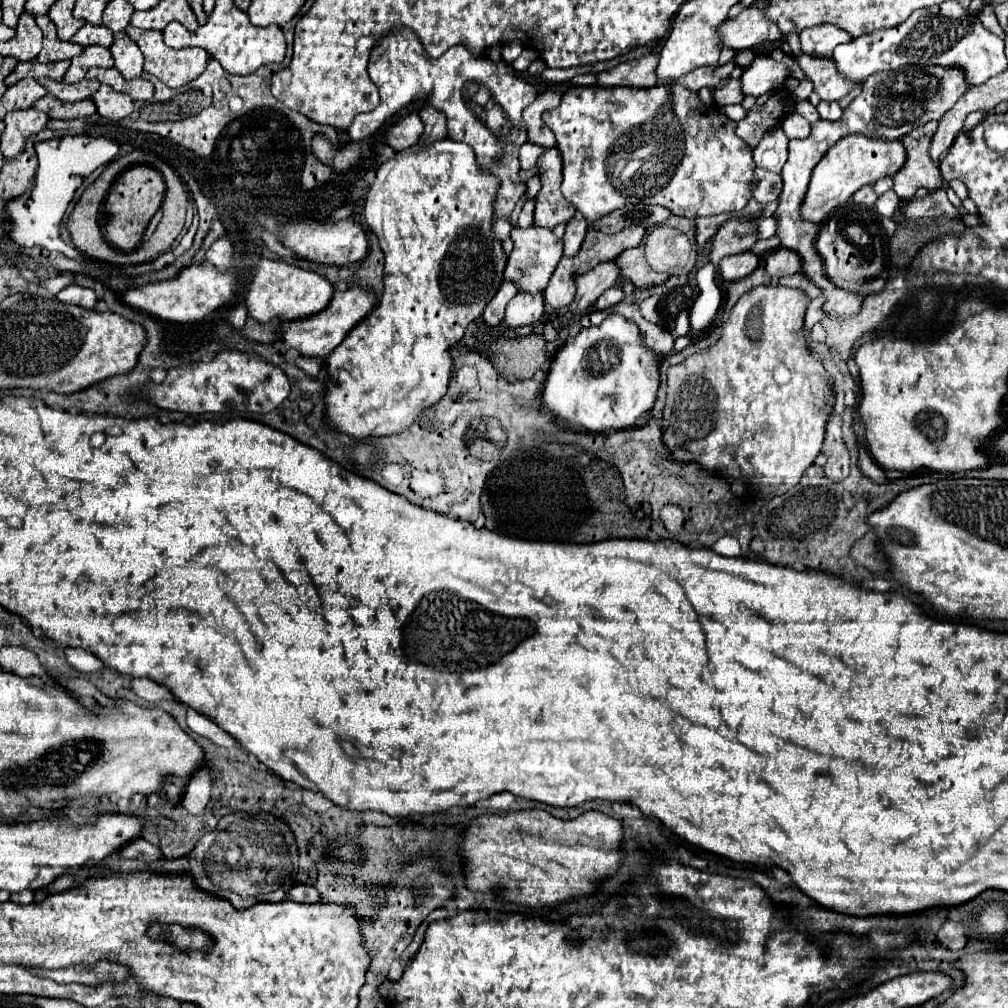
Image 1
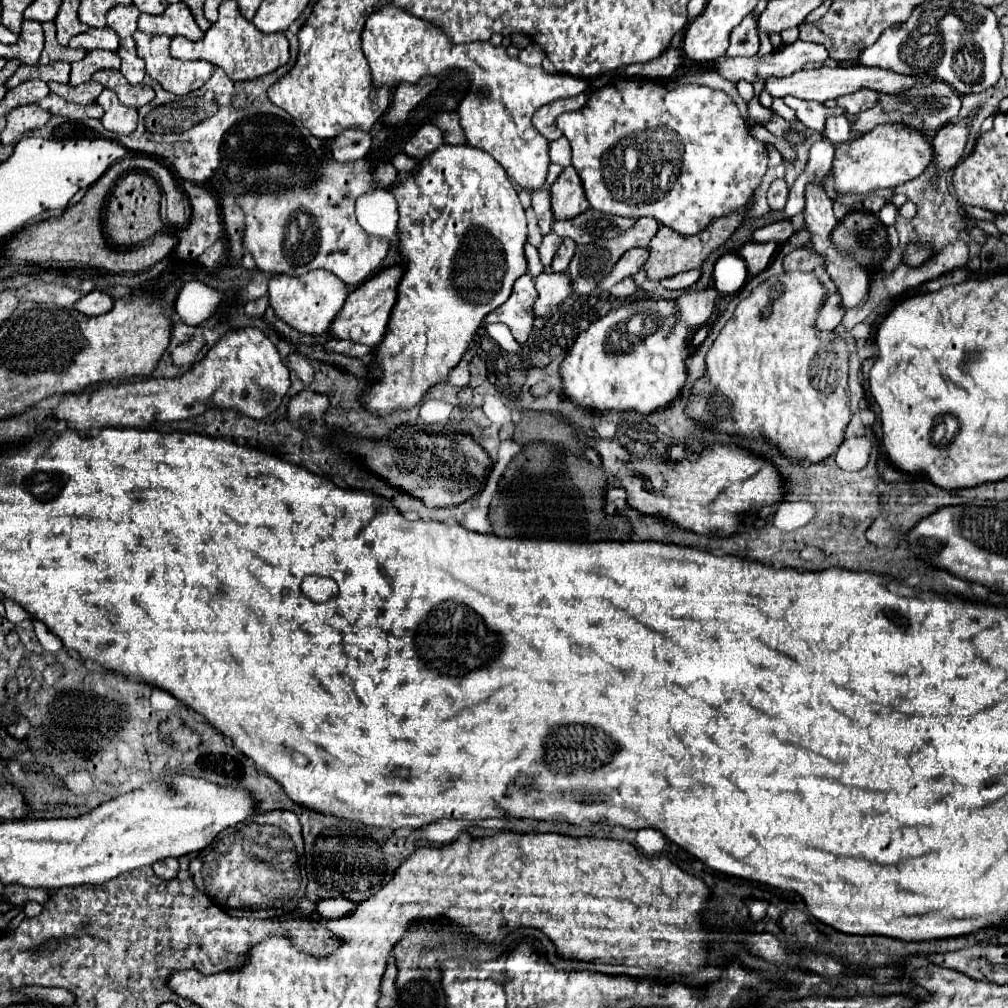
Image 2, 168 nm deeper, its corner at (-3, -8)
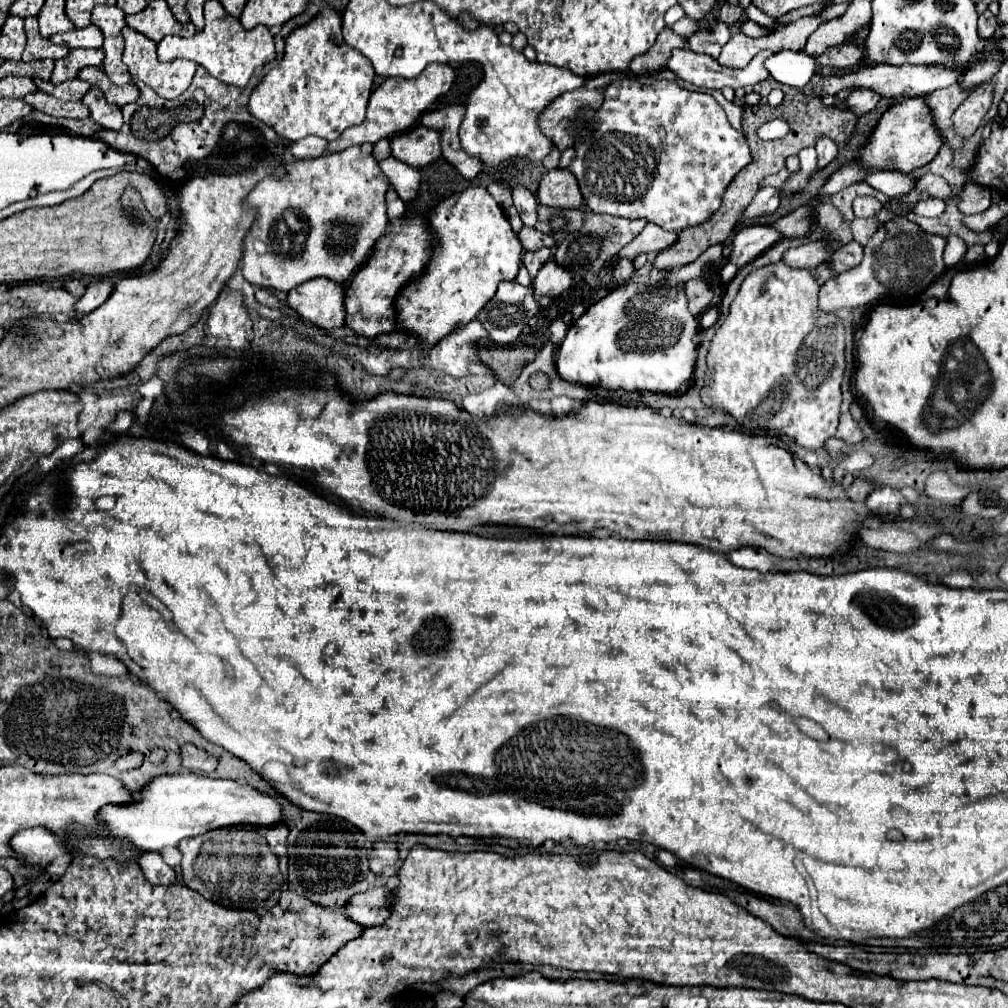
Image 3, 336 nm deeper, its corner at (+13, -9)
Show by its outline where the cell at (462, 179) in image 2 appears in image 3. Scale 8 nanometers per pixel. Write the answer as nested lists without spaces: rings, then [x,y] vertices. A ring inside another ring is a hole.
[[[484,186],[466,188],[426,212],[430,230],[440,240],[426,272],[410,282],[396,300],[398,326],[424,340],[424,348],[442,340],[456,326],[476,318],[492,300],[502,280],[516,280],[522,244],[510,222]]]

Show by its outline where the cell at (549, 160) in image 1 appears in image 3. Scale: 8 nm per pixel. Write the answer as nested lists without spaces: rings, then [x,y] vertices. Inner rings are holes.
[[[548,170],[538,188],[538,202],[556,208],[580,208],[584,198],[570,170]]]

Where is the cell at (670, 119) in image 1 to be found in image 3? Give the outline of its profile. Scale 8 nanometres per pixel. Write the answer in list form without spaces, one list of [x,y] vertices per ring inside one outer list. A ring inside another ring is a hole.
[[[626,78],[626,80],[612,82],[610,86],[602,88],[602,92],[604,92],[604,104],[602,104],[602,108],[600,110],[584,110],[582,112],[582,116],[586,118],[586,122],[590,126],[594,126],[594,136],[588,142],[580,142],[580,144],[574,146],[576,148],[576,160],[570,166],[570,172],[576,176],[578,186],[580,186],[582,194],[584,194],[586,208],[590,208],[592,212],[598,212],[598,214],[612,214],[612,216],[624,216],[624,218],[646,218],[648,222],[658,224],[660,228],[670,230],[670,232],[682,232],[684,228],[692,228],[696,224],[706,222],[720,208],[722,194],[724,194],[726,186],[730,184],[730,180],[744,166],[748,166],[750,160],[752,160],[750,148],[748,148],[748,142],[746,142],[744,134],[738,132],[738,130],[734,130],[728,124],[722,106],[710,94],[688,92],[688,90],[680,88],[676,82],[668,82],[668,80],[658,80],[654,84],[642,84],[638,80],[628,80]]]

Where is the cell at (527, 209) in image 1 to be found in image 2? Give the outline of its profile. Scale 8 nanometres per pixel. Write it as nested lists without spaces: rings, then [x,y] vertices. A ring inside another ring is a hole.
[[[534,191],[532,193],[532,209],[536,213],[540,233],[546,235],[548,231],[552,231],[554,219],[552,219],[552,211],[550,211],[550,193],[548,191]]]

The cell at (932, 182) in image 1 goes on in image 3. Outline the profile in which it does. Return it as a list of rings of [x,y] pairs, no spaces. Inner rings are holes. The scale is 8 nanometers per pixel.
[[[994,84],[976,86],[976,88],[968,94],[968,98],[964,100],[964,104],[962,104],[962,106],[956,110],[956,114],[954,114],[956,132],[958,132],[960,136],[968,138],[968,136],[972,136],[972,134],[980,128],[986,112],[988,112],[990,106],[992,106],[992,98],[994,98]]]

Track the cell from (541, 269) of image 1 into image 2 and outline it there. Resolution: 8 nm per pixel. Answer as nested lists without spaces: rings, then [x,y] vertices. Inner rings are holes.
[[[548,233],[548,235],[544,235],[542,245],[540,245],[540,249],[538,249],[538,255],[540,255],[540,261],[542,261],[542,265],[544,265],[546,271],[550,269],[552,259],[554,259],[554,255],[556,255],[560,243],[562,243],[562,237],[558,237],[556,233]]]

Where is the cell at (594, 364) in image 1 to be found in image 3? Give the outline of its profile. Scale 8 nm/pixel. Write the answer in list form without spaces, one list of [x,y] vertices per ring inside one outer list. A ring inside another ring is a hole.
[[[628,282],[608,292],[602,300],[588,306],[584,316],[580,316],[572,324],[564,342],[560,344],[556,366],[564,380],[578,382],[584,386],[594,386],[604,390],[622,388],[628,392],[672,394],[694,374],[698,360],[698,346],[694,338],[698,338],[698,334],[700,334],[700,316],[694,316],[688,310],[684,288],[676,288],[666,282],[658,282],[658,284]],[[634,344],[658,344],[658,346],[654,348],[646,346],[642,348],[644,352],[640,352]]]

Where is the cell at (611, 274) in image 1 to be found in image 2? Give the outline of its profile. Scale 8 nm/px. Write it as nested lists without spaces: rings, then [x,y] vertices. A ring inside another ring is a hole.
[[[638,247],[638,249],[628,251],[628,253],[616,263],[616,267],[602,279],[602,283],[600,283],[598,287],[600,287],[602,291],[608,291],[612,285],[620,283],[622,279],[632,277],[634,273],[638,273],[638,271],[642,269],[644,259],[648,259],[648,247],[644,247],[644,249]]]

